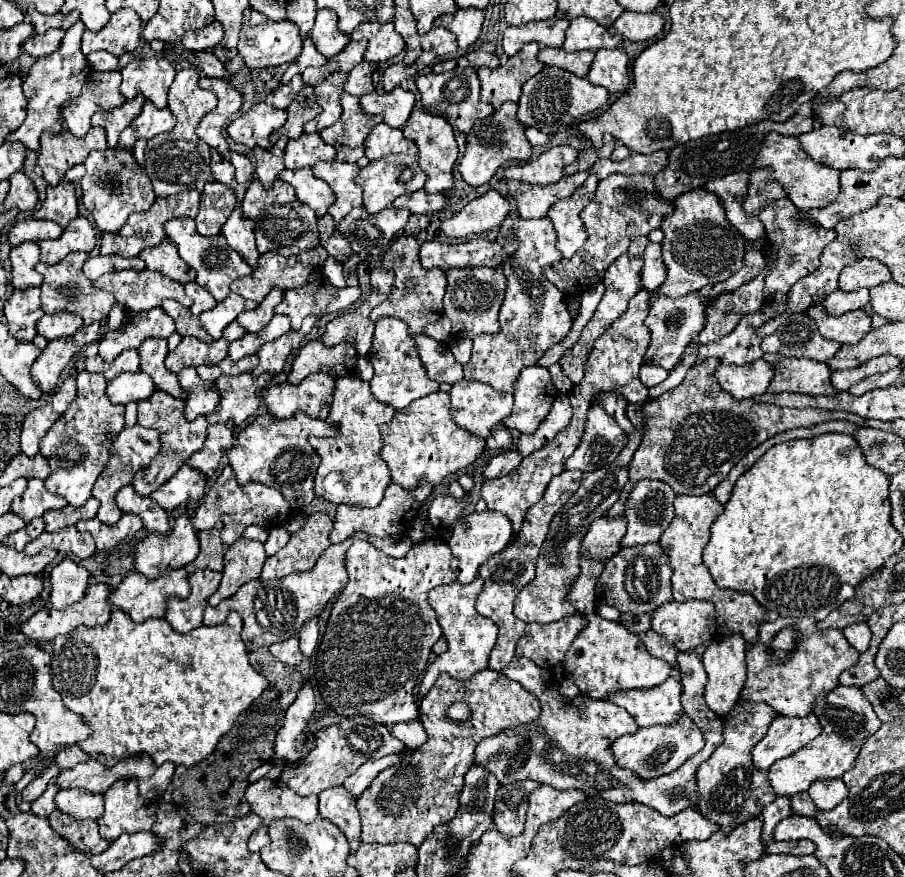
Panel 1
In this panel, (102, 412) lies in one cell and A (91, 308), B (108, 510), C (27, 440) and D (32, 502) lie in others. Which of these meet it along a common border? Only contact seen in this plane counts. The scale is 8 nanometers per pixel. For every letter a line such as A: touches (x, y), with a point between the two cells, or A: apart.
A: apart
B: touches (108, 458)
C: touches (46, 433)
D: touches (54, 493)

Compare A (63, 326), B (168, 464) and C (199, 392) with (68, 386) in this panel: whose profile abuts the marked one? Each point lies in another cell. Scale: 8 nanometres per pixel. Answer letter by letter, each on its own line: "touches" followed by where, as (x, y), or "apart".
A: apart
B: apart
C: apart

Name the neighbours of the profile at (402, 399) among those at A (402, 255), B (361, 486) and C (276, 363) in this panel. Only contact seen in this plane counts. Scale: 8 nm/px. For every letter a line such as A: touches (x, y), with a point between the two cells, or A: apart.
A: touches (397, 319)
B: touches (378, 398)
C: apart

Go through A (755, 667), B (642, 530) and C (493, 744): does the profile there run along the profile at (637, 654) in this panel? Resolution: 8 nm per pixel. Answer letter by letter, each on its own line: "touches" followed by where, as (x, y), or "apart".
A: apart
B: apart
C: touches (592, 698)

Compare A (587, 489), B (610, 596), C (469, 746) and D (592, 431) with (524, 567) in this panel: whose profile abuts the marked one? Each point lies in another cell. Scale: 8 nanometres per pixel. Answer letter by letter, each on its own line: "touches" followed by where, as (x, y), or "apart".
A: touches (540, 551)
B: apart
C: touches (495, 670)
D: touches (574, 469)

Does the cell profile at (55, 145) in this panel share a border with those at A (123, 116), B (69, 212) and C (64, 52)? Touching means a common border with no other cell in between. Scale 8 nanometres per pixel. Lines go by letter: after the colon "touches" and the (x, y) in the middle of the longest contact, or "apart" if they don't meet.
A: touches (104, 132)
B: touches (55, 184)
C: touches (48, 132)

